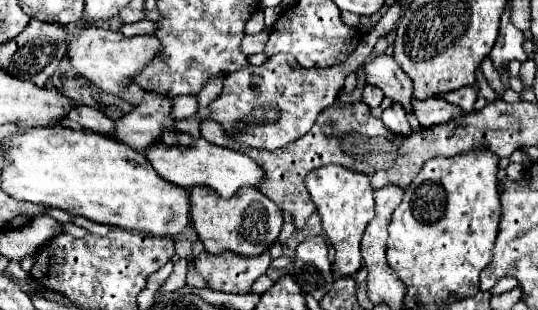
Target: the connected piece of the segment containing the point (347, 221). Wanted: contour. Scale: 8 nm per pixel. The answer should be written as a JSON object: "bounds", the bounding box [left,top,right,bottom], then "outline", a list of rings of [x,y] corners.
{"bounds":[306,164,374,278],"outline":[[[328,164],[318,170],[312,170],[306,176],[306,188],[322,218],[324,234],[328,236],[330,244],[336,250],[336,262],[334,262],[332,274],[336,278],[354,276],[362,266],[360,238],[362,238],[368,222],[374,218],[374,198],[372,198],[372,186],[370,186],[368,176],[360,174],[360,172],[352,172],[344,166]]]}

